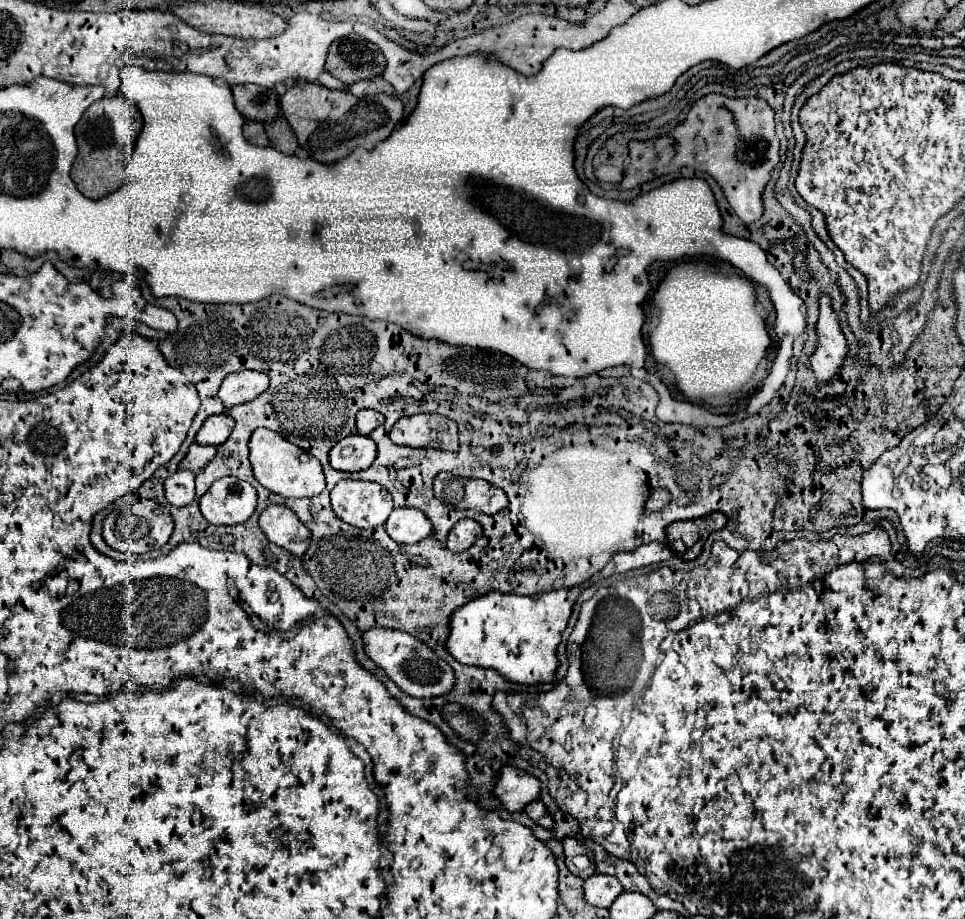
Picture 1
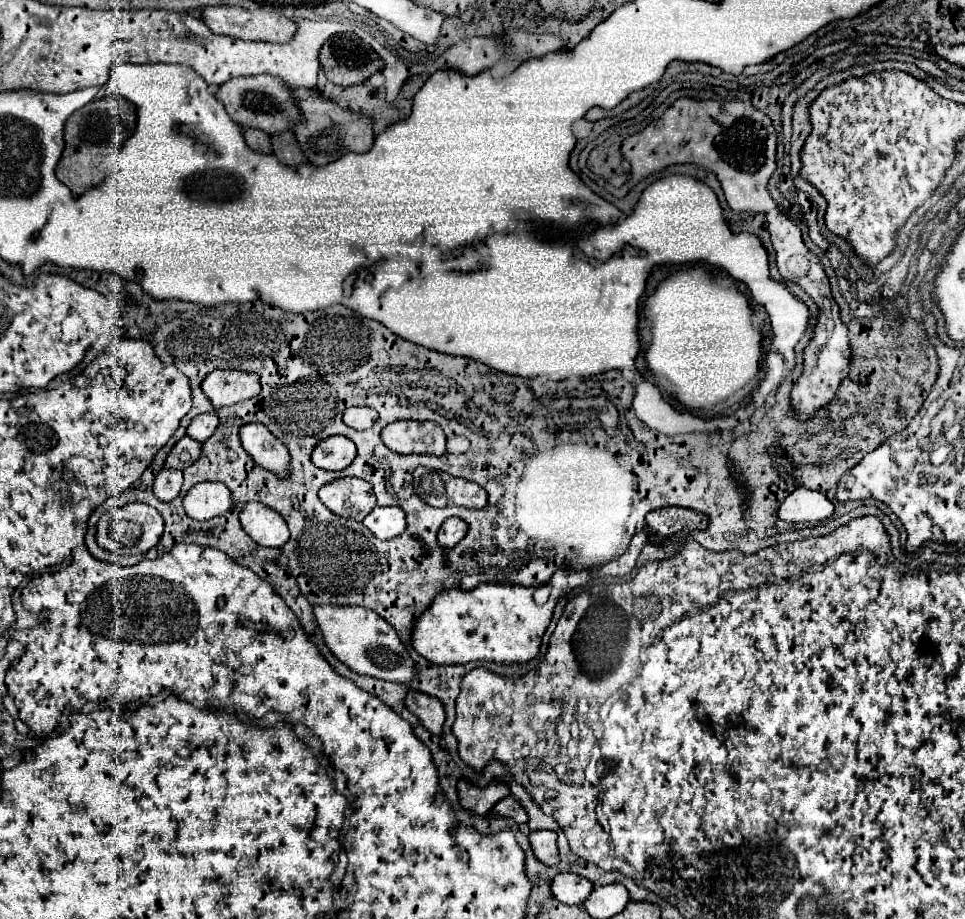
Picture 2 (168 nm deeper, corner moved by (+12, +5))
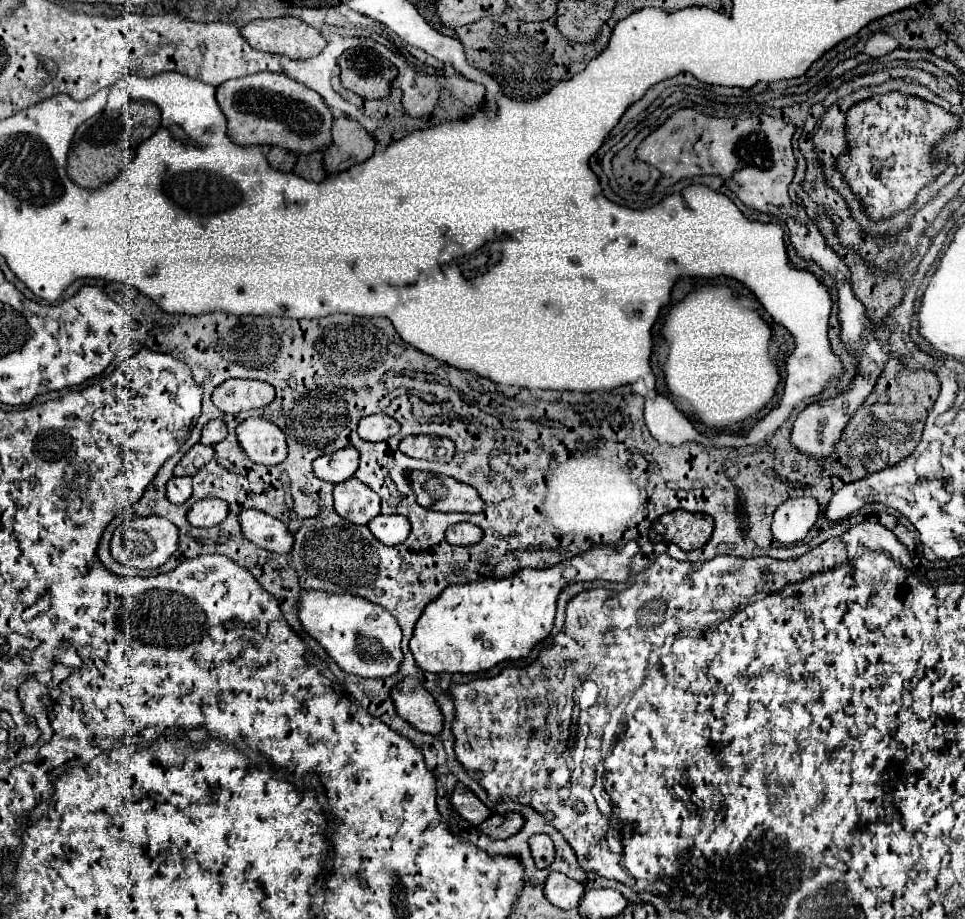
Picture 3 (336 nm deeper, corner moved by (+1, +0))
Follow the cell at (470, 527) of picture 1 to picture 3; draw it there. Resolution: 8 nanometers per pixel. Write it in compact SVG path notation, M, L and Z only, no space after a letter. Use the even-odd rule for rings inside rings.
M461 522L461 524L449 526L445 538L447 538L449 544L455 544L455 546L469 546L469 544L477 544L477 542L483 538L483 530L481 530L479 526L475 526L475 524Z

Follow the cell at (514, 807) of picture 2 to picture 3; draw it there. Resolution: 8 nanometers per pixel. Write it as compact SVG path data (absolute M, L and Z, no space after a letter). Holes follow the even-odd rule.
M491 814L485 822L481 822L477 826L477 830L481 830L483 834L487 834L493 840L503 840L503 838L517 834L521 830L521 826L523 826L521 814L507 814L507 816Z

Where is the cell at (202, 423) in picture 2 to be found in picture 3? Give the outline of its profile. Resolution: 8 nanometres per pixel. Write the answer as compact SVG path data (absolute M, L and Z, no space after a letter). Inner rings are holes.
M211 420L205 428L203 428L203 436L201 436L201 444L205 446L213 446L217 442L221 442L227 436L227 426L223 420Z

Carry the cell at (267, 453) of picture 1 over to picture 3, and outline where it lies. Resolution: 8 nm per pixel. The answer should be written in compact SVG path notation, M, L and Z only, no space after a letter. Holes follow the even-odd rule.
M247 418L237 426L237 442L257 464L281 464L287 458L283 430L267 418Z

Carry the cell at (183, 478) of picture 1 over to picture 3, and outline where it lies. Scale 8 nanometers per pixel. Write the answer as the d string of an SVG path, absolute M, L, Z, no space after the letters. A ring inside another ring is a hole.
M171 478L167 482L167 498L173 504L183 504L191 496L191 478Z

